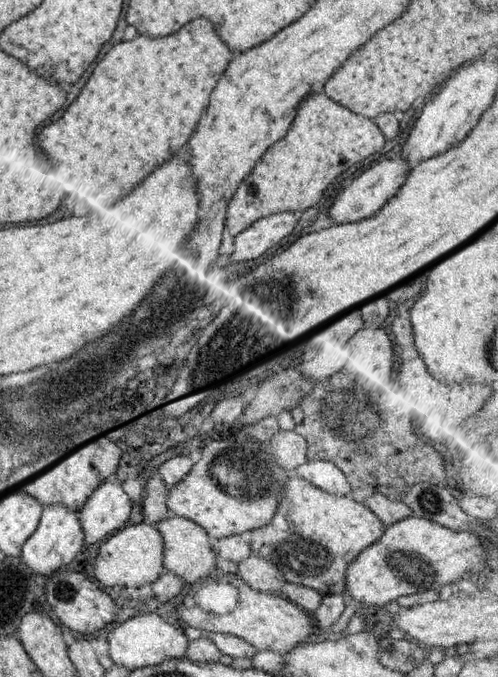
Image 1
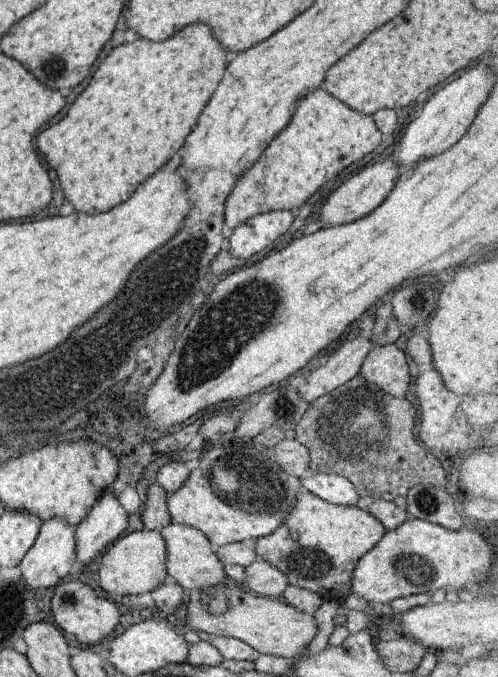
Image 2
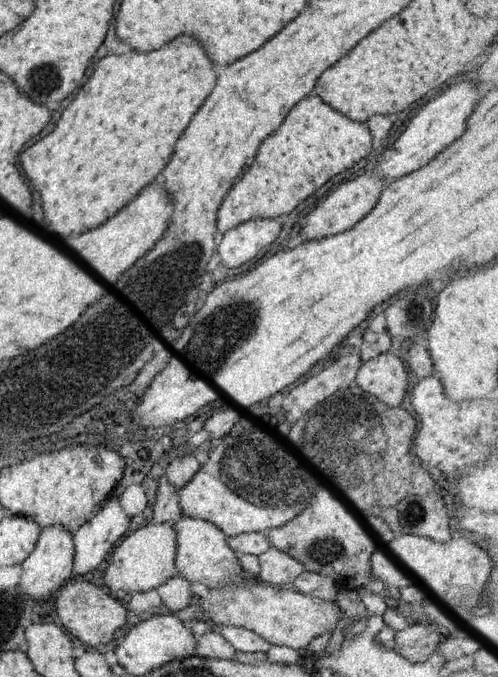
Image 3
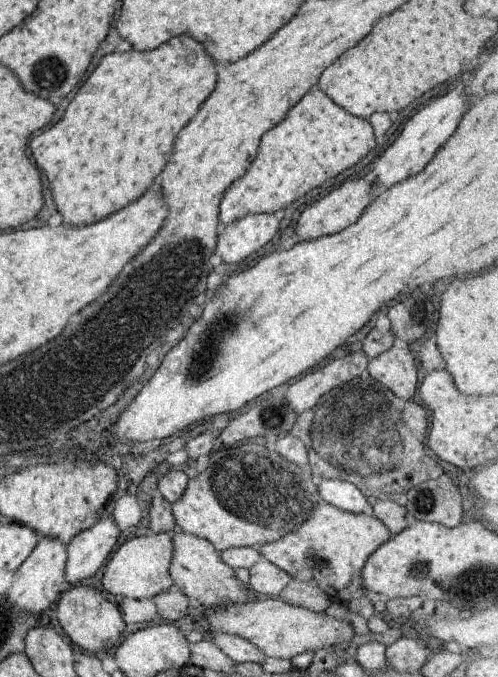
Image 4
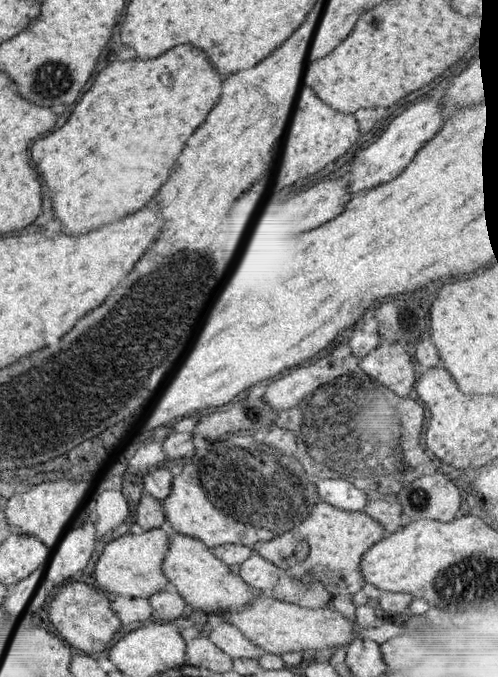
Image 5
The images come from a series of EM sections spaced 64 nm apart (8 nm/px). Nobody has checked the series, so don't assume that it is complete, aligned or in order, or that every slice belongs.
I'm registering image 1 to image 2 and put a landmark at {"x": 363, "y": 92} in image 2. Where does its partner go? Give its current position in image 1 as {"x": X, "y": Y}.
{"x": 362, "y": 96}

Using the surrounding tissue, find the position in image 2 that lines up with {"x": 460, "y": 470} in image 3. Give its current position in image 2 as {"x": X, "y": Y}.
{"x": 468, "y": 461}

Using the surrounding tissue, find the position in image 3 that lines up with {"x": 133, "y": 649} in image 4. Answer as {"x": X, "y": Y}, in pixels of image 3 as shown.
{"x": 137, "y": 645}

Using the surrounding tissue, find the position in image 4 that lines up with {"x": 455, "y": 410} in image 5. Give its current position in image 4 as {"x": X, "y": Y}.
{"x": 459, "y": 412}

